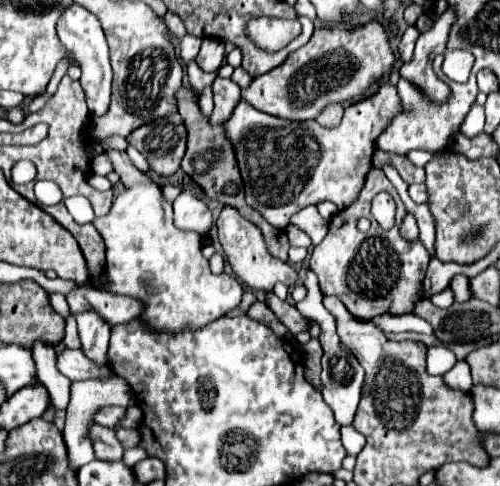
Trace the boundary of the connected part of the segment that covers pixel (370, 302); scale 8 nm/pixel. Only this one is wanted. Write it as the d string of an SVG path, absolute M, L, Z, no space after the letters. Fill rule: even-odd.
M373 166L373 172L369 172L365 188L361 188L357 200L331 218L325 240L313 248L311 270L317 274L323 294L337 296L355 320L369 320L385 312L409 314L413 312L415 304L423 298L421 280L425 278L431 256L421 242L411 244L405 238L401 238L399 222L403 220L403 216L405 208L395 186L389 182L381 168ZM379 192L389 192L397 202L395 226L391 230L383 230L371 213L372 200ZM362 217L371 220L371 230L365 234L359 232L355 226Z

